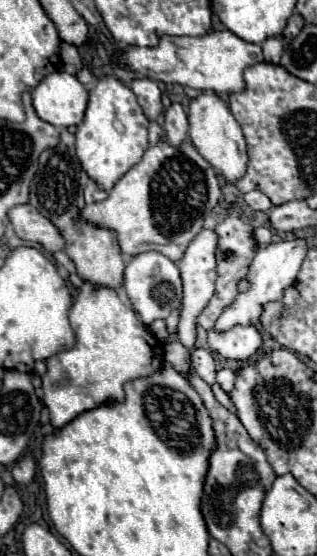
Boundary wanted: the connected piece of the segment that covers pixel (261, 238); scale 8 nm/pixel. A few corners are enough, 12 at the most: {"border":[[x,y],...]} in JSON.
{"border":[[268,226],[254,230],[258,248],[266,248],[272,240],[272,230]]}

